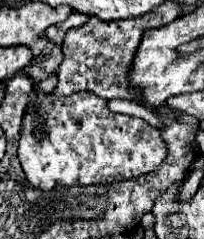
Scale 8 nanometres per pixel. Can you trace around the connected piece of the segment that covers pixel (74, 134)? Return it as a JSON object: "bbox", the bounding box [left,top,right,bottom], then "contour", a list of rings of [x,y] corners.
{"bbox":[17,88,167,190],"contour":[[[37,88],[27,104],[17,146],[17,158],[29,184],[41,190],[77,184],[111,184],[117,180],[139,178],[143,174],[155,172],[165,160],[165,156],[167,144],[161,138],[161,132],[151,128],[143,118],[111,112],[107,100],[95,96],[93,92],[79,92],[59,98],[55,94],[39,94]]]}

